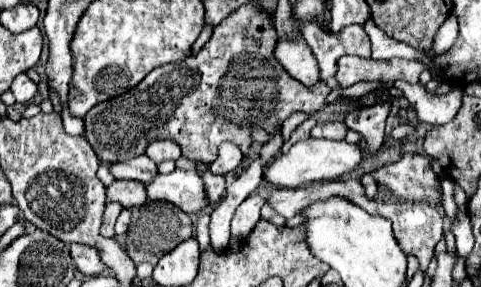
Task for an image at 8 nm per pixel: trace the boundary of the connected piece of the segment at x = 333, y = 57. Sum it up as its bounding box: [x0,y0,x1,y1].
[303,25,371,77]

